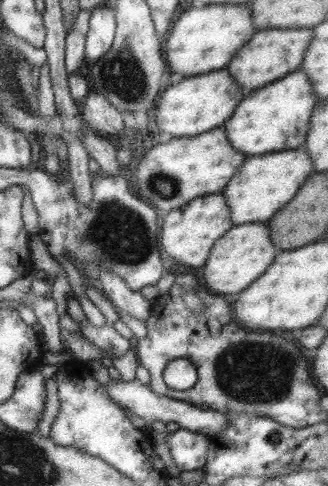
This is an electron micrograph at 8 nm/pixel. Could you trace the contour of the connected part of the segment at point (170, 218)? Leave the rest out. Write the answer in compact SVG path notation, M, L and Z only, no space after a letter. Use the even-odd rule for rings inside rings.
M224 193L200 195L182 207L172 209L164 214L164 224L161 230L161 247L179 262L180 267L202 267L208 260L212 246L228 230L232 229L230 207L226 203Z

